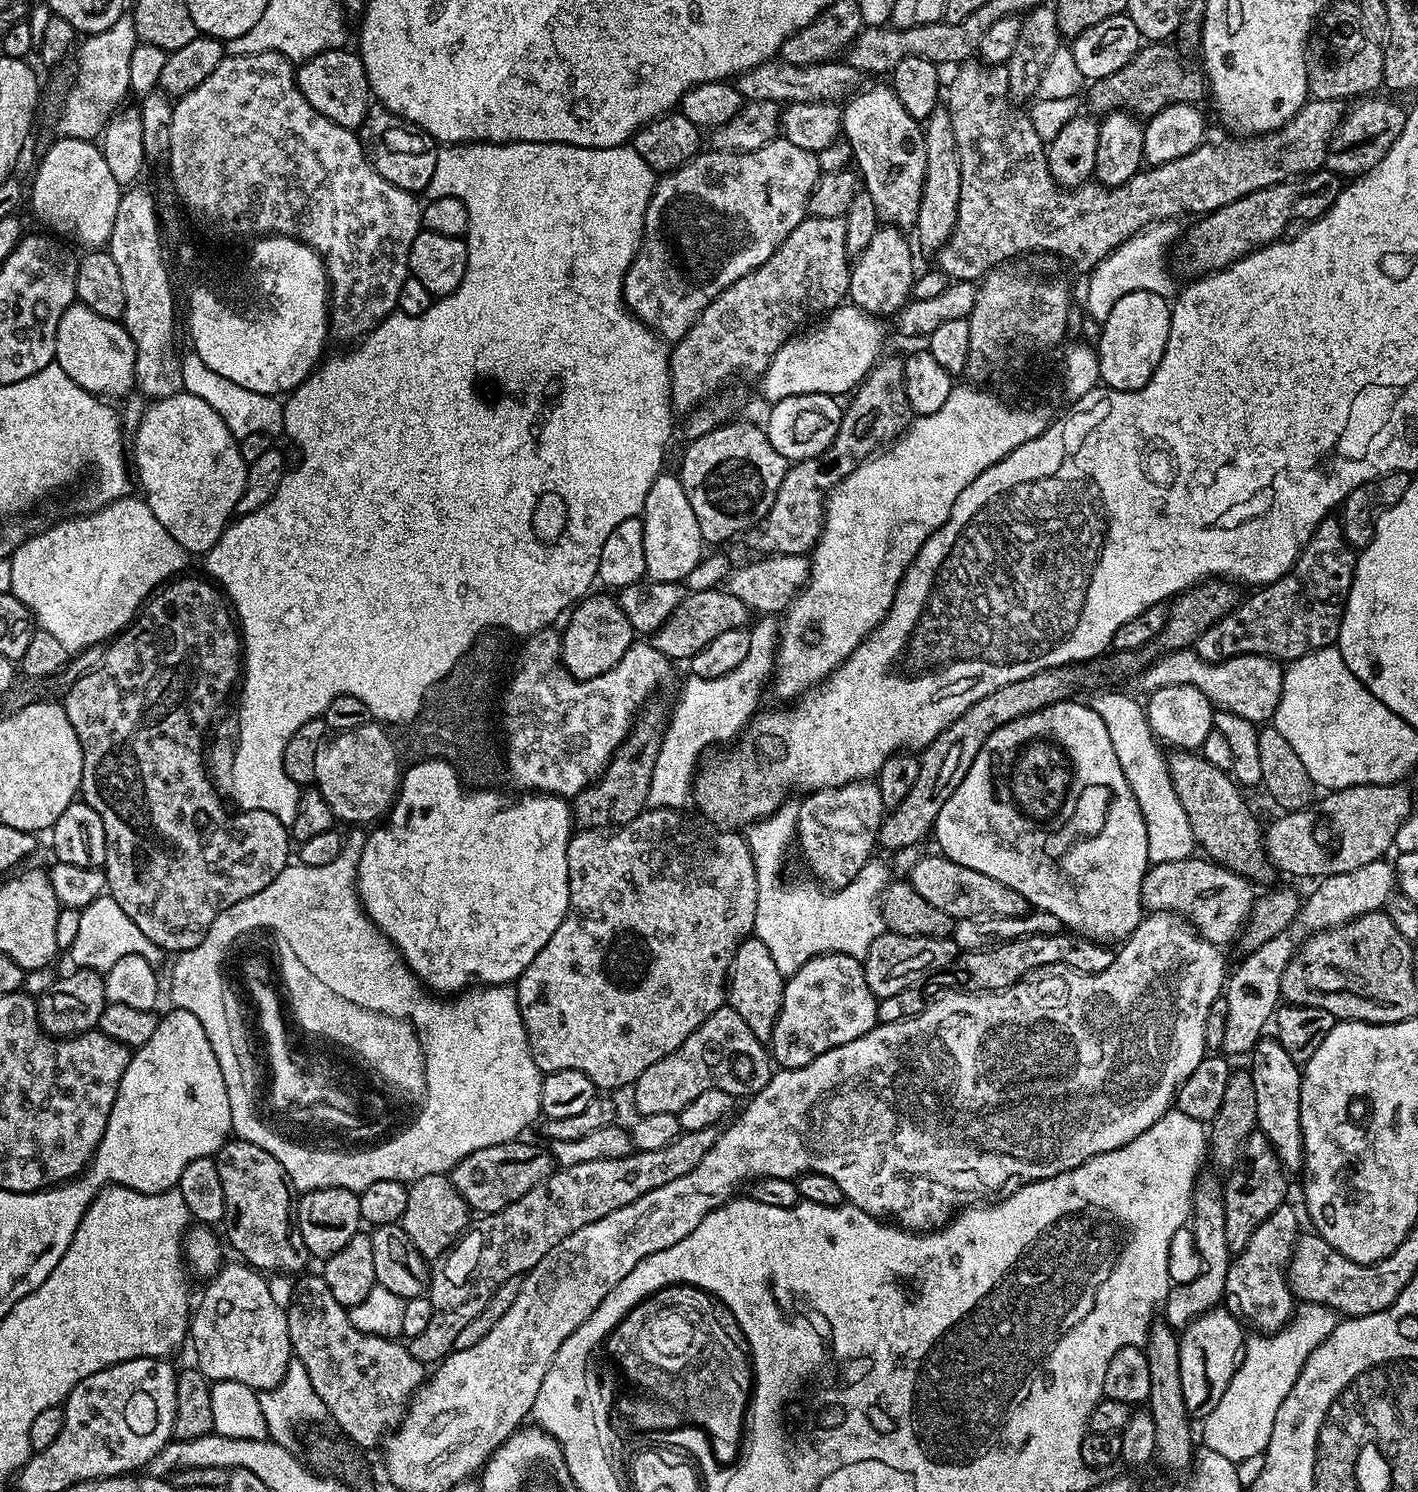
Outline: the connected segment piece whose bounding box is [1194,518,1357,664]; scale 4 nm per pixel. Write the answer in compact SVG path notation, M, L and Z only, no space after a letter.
M1336 518L1323 520L1306 542L1296 565L1281 580L1265 584L1252 597L1241 599L1230 614L1196 639L1194 650L1206 662L1220 664L1235 656L1258 654L1291 662L1339 641L1342 618L1356 573L1357 553L1348 543Z

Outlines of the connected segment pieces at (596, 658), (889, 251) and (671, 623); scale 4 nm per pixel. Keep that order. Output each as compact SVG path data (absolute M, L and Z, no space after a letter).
M589 594L571 609L567 617L568 625L562 628L562 639L560 642L560 658L568 672L578 680L589 680L595 676L606 674L626 654L626 650L634 643L634 633L630 626L630 618L622 614L622 606L615 595L596 596Z
M881 226L874 238L866 242L866 250L851 261L847 299L872 316L895 317L912 295L912 283L918 276L918 269L912 261L912 248L904 236L907 235L895 226Z
M723 587L707 588L701 592L689 591L678 604L678 610L658 626L658 630L651 633L650 643L662 654L666 654L673 662L691 662L694 654L702 650L705 646L710 646L718 634L726 634L726 630L738 630L748 628L750 624L750 610L742 602L742 598L734 598Z

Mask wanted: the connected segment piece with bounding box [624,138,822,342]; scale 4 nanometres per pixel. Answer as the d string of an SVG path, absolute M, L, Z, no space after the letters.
M783 138L771 140L769 144L753 152L707 151L701 151L681 168L675 169L673 172L665 172L657 179L656 188L650 198L650 206L646 206L644 238L640 242L640 248L636 251L632 264L628 267L628 272L624 275L624 303L628 305L632 315L637 316L657 336L668 342L681 340L690 330L690 326L694 326L694 322L702 314L702 310L706 310L706 306L710 306L710 302L714 302L714 298L718 294L722 294L722 290L726 290L734 282L738 282L738 278L750 274L755 268L762 266L762 262L766 262L770 258L770 254L774 254L774 250L778 250L778 246L782 246L782 242L786 242L790 230L794 230L794 226L798 226L809 215L808 199L812 196L814 186L820 181L822 175L821 157L817 153L802 150L802 146L794 146L794 142Z

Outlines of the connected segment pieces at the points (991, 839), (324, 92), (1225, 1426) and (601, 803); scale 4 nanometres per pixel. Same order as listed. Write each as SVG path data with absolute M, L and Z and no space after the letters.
M1075 699L1063 700L1034 714L1026 714L1014 722L1006 722L1006 726L994 730L994 734L986 738L978 758L974 758L958 790L950 794L946 806L942 806L936 816L934 837L936 836L936 844L940 847L937 849L948 859L958 862L958 866L970 866L970 870L978 870L978 874L986 874L989 878L994 878L994 882L1002 882L1002 886L1018 890L1018 894L1022 894L1022 898L1026 898L1033 909L1048 913L1053 921L1061 920L1066 927L1072 928L1068 930L1073 933L1084 938L1089 936L1092 940L1101 940L1101 945L1112 946L1127 940L1142 919L1140 891L1150 867L1146 846L1146 822L1142 818L1142 810L1138 810L1138 802L1130 790L1130 782L1126 782L1126 774L1122 774L1122 766L1118 766L1118 757L1110 743L1110 733L1102 723L1102 718L1094 714L1091 703L1076 703Z
M347 47L331 48L303 61L296 68L296 85L298 90L302 90L302 98L306 98L306 102L318 110L318 114L330 118L330 122L338 126L356 130L368 113L370 89L359 55L348 51Z
M1304 1302L1280 1331L1251 1335L1247 1340L1252 1343L1252 1380L1236 1380L1236 1412L1216 1412L1216 1416L1205 1416L1212 1420L1212 1444L1208 1448L1234 1463L1263 1454L1273 1433L1278 1407L1287 1395L1284 1388L1293 1389L1306 1358L1310 1358L1310 1354L1319 1344L1326 1342L1326 1338L1330 1338L1337 1323L1338 1313L1334 1309Z
M648 706L639 713L632 730L616 748L612 760L600 778L581 790L571 801L572 818L580 830L608 830L638 818L648 808L650 777L654 774L654 762L662 746L666 727L666 712Z

